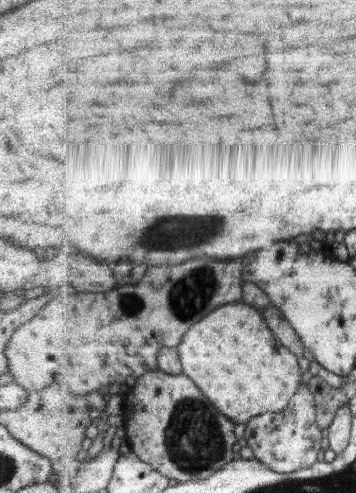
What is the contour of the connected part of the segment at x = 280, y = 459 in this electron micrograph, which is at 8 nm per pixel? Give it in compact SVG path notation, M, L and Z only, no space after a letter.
M307 382L302 385L301 390L293 397L293 404L285 411L270 412L270 415L258 415L252 419L245 438L257 458L266 462L270 468L281 473L294 473L326 459L326 435L322 430L319 425L317 397Z

